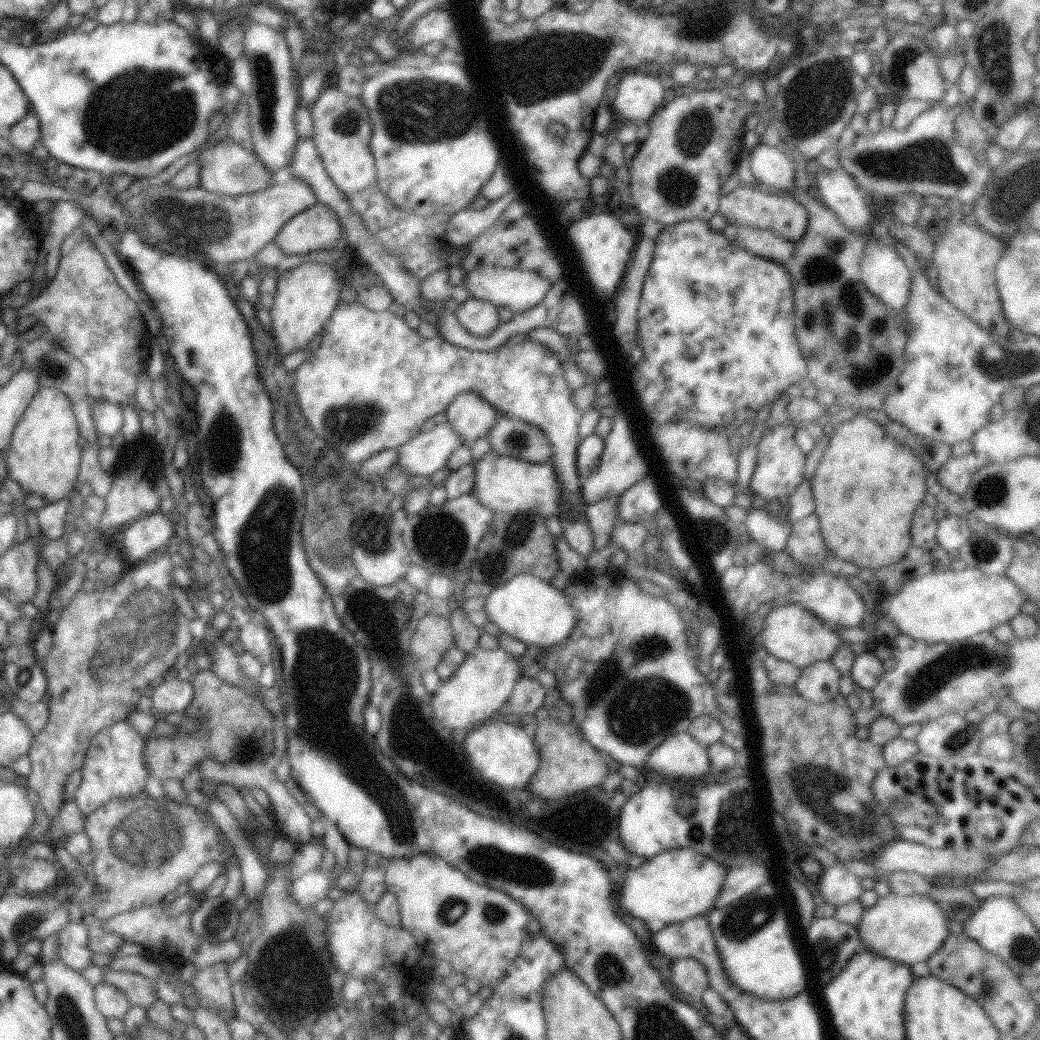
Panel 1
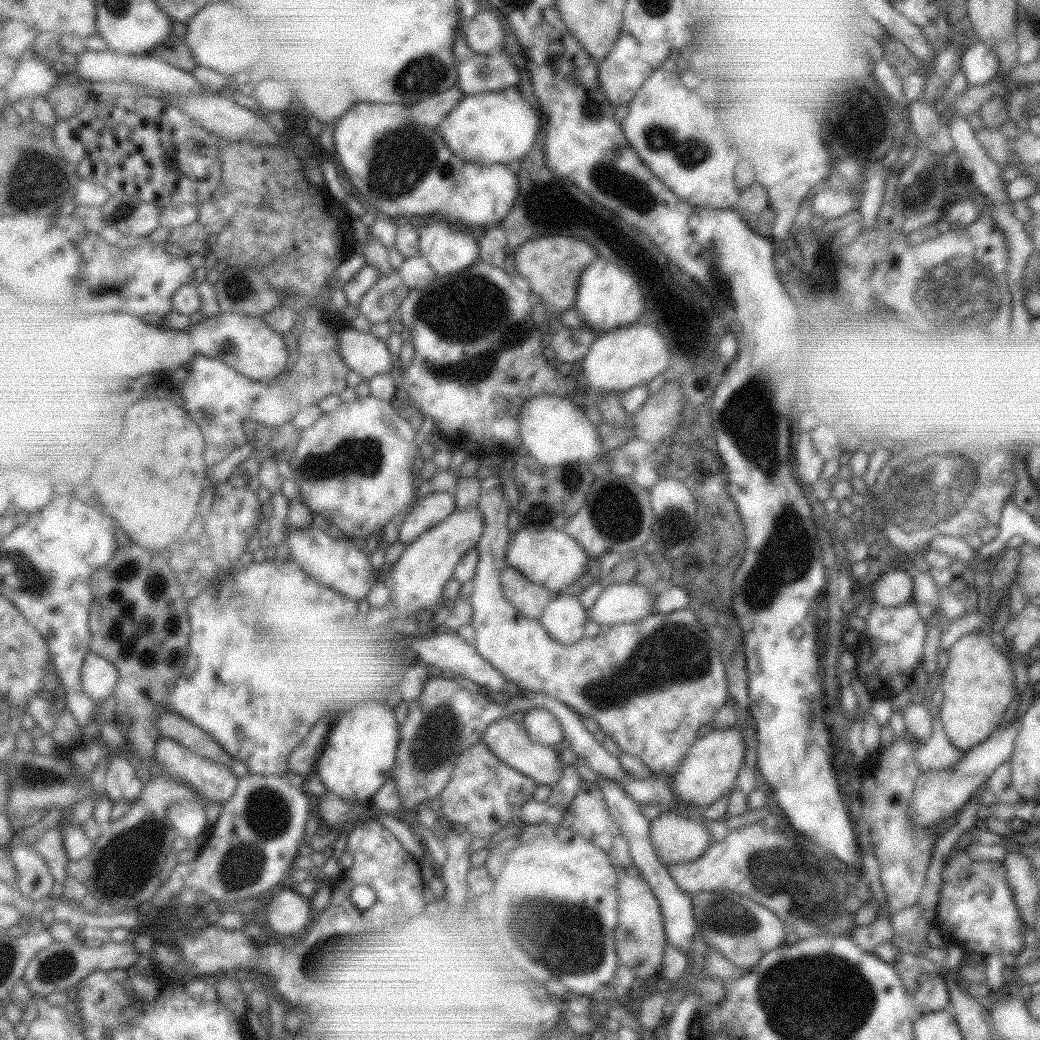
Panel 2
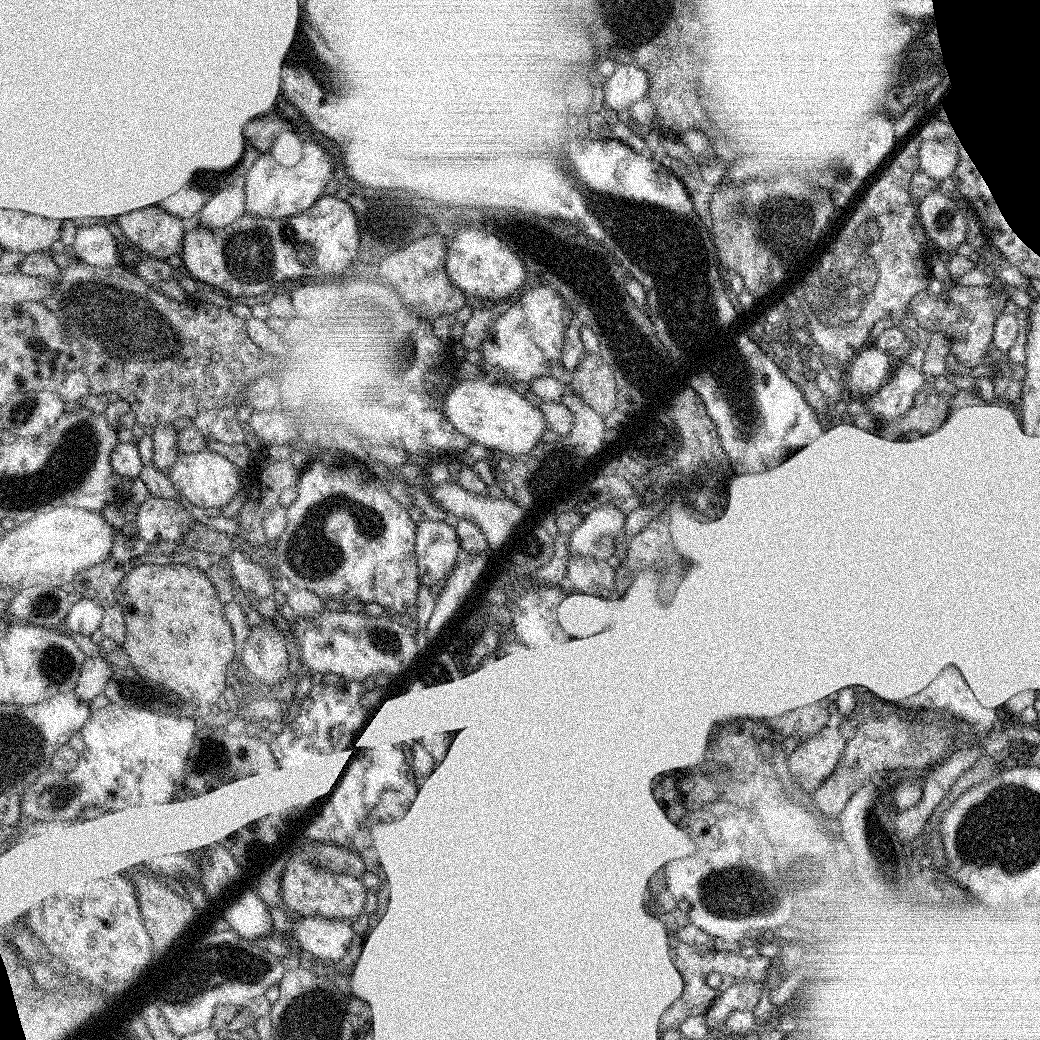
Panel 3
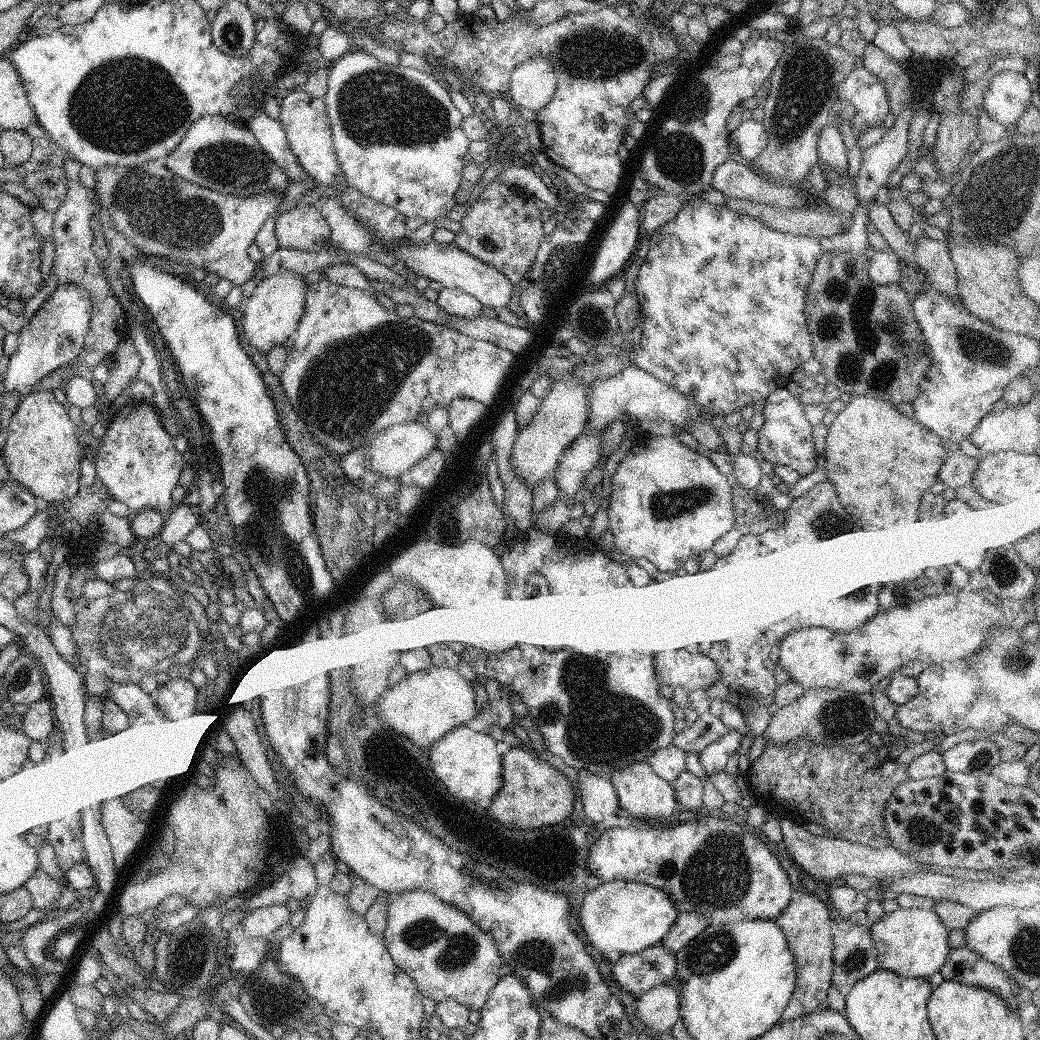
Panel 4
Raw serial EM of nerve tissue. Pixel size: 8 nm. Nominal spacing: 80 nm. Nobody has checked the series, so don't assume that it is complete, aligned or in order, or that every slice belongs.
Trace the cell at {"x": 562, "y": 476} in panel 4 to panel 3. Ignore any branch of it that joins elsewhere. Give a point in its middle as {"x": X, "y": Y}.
{"x": 435, "y": 546}

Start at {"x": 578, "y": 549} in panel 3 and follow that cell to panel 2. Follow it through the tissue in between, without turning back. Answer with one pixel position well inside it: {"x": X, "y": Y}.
{"x": 631, "y": 602}

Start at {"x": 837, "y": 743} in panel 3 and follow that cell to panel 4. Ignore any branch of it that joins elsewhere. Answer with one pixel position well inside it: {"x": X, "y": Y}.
{"x": 302, "y": 228}

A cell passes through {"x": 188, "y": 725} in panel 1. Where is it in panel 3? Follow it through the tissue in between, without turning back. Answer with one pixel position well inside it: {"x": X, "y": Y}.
{"x": 765, "y": 230}

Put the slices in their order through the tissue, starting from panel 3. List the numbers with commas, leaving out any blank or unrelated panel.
3, 1, 2, 4

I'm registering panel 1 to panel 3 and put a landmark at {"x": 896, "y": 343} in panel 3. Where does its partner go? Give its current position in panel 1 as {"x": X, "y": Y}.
{"x": 104, "y": 555}

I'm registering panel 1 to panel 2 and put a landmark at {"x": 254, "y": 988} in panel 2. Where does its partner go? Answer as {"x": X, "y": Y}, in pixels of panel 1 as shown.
{"x": 652, "y": 13}

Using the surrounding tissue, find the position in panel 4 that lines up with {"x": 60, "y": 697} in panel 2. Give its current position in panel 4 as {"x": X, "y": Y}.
{"x": 919, "y": 235}

